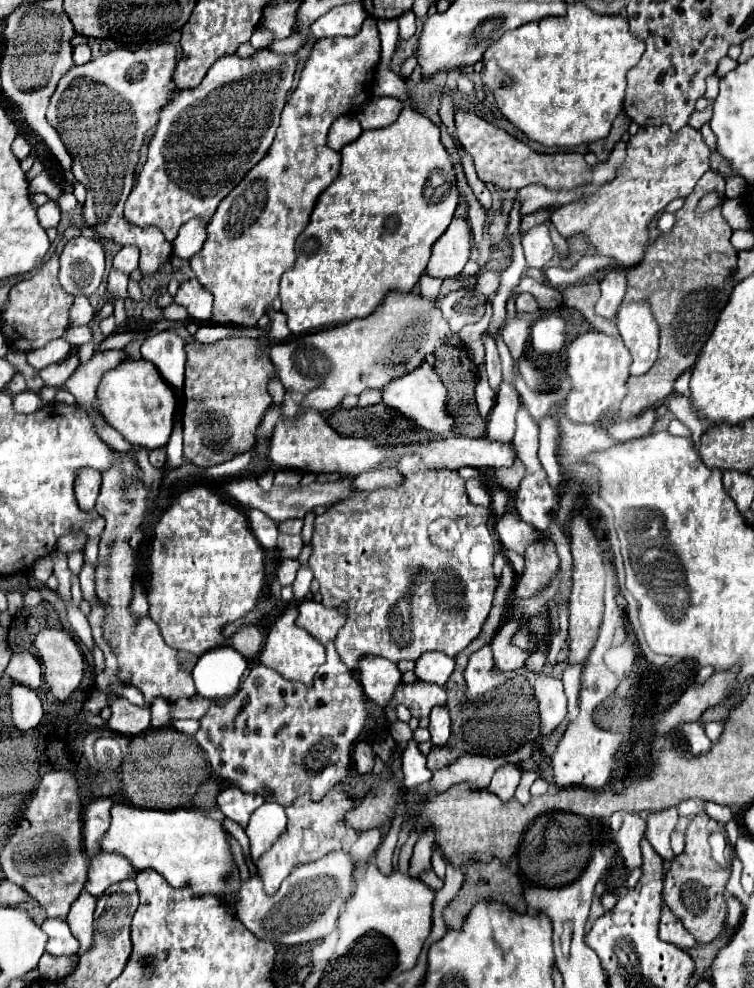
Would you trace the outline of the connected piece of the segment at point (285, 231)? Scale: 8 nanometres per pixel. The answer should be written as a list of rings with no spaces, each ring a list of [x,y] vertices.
[[[374,18],[364,22],[358,36],[322,38],[314,46],[312,56],[302,70],[300,84],[282,110],[282,122],[268,156],[244,176],[244,180],[222,200],[222,204],[218,204],[218,210],[208,224],[208,238],[202,250],[190,258],[190,266],[196,278],[214,296],[214,310],[210,316],[212,324],[256,326],[258,318],[266,312],[266,306],[272,304],[272,300],[278,296],[280,278],[294,266],[296,260],[294,240],[306,228],[320,192],[326,188],[326,184],[336,180],[340,172],[340,154],[326,144],[328,130],[338,116],[358,110],[372,96],[378,60],[380,34]]]

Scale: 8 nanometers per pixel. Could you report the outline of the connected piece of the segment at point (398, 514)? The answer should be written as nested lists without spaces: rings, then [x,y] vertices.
[[[404,456],[400,460],[398,472],[404,476],[404,484],[400,488],[378,488],[372,492],[360,492],[360,494],[328,508],[324,514],[316,516],[316,522],[314,522],[314,536],[312,536],[314,552],[310,556],[310,568],[312,568],[314,576],[318,578],[322,604],[340,608],[346,614],[346,624],[336,636],[336,650],[340,654],[340,660],[350,670],[358,668],[358,662],[362,656],[384,656],[392,662],[418,660],[418,656],[422,656],[424,652],[432,652],[432,650],[440,650],[448,656],[456,656],[480,634],[482,624],[486,622],[488,612],[492,608],[492,598],[494,598],[494,590],[496,590],[492,562],[494,562],[496,548],[494,548],[494,540],[488,532],[490,510],[484,506],[470,504],[470,500],[466,496],[466,480],[460,478],[456,470],[426,466],[426,464],[422,464],[422,460],[418,460],[418,456]]]

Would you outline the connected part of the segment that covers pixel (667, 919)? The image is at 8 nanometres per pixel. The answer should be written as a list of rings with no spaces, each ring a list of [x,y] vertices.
[[[662,906],[662,918],[660,918],[660,938],[664,942],[676,944],[678,948],[692,948],[696,944],[696,940],[692,938],[692,934],[684,928],[684,924],[666,908]]]

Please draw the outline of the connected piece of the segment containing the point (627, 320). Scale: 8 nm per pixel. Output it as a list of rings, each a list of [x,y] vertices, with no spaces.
[[[622,304],[616,316],[616,328],[632,352],[632,374],[646,374],[658,356],[658,324],[652,318],[650,304]]]

